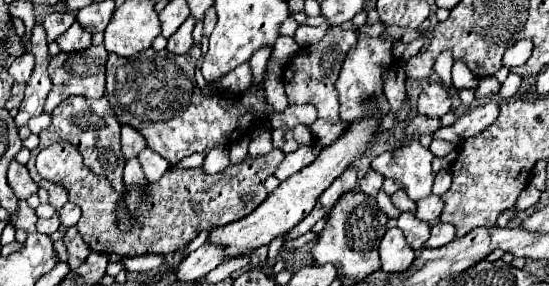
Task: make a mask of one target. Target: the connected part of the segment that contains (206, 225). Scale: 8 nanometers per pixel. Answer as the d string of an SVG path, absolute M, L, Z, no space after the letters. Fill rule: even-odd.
M55 142L49 148L41 150L37 156L37 172L45 180L65 186L69 192L69 202L73 202L81 208L81 220L77 222L77 228L79 228L83 240L91 246L91 250L103 252L103 254L119 254L125 258L125 256L139 256L139 254L147 254L147 252L173 254L181 246L189 244L201 230L227 226L239 218L245 218L269 196L263 182L267 180L267 176L271 176L275 172L275 168L281 164L283 158L285 158L285 154L281 150L271 150L269 154L263 154L263 156L245 156L243 162L227 166L227 170L223 170L221 174L205 174L201 168L191 168L191 170L189 168L183 168L183 170L169 168L157 182L153 182L153 184L149 182L149 202L147 204L145 204L145 198L141 198L141 194L139 194L141 190L129 190L129 186L125 186L125 192L117 194L105 176L97 176L83 166L83 160L81 160L81 154L77 152L77 148L67 142ZM119 200L125 202L125 206L133 218L133 226L129 230L119 230L119 226L117 226Z

